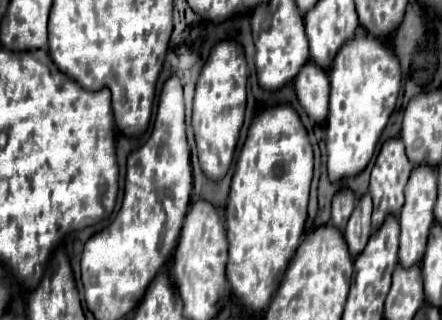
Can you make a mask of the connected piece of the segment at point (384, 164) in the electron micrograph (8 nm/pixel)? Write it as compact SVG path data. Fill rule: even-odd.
M390 137L382 143L370 175L370 195L374 199L372 229L378 229L388 213L398 215L404 205L404 185L414 163L406 157L400 137Z

